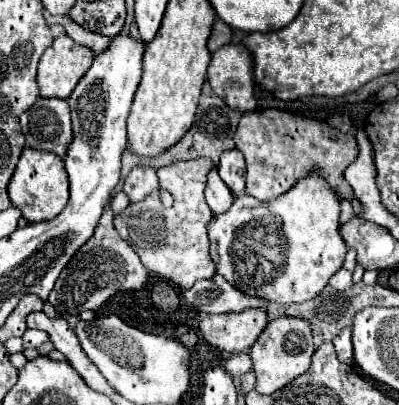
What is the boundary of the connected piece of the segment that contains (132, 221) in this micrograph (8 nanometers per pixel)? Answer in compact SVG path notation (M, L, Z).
M206 157L166 165L158 169L158 183L160 189L170 191L174 199L172 207L166 209L160 201L158 191L152 191L144 201L128 205L122 215L114 217L116 231L124 241L132 245L134 255L138 253L136 261L144 263L144 267L150 269L152 275L168 279L182 289L190 289L196 281L210 279L216 273L216 265L208 253L210 243L206 233L212 211L204 199L204 185L210 169L214 169L214 161L208 161Z

